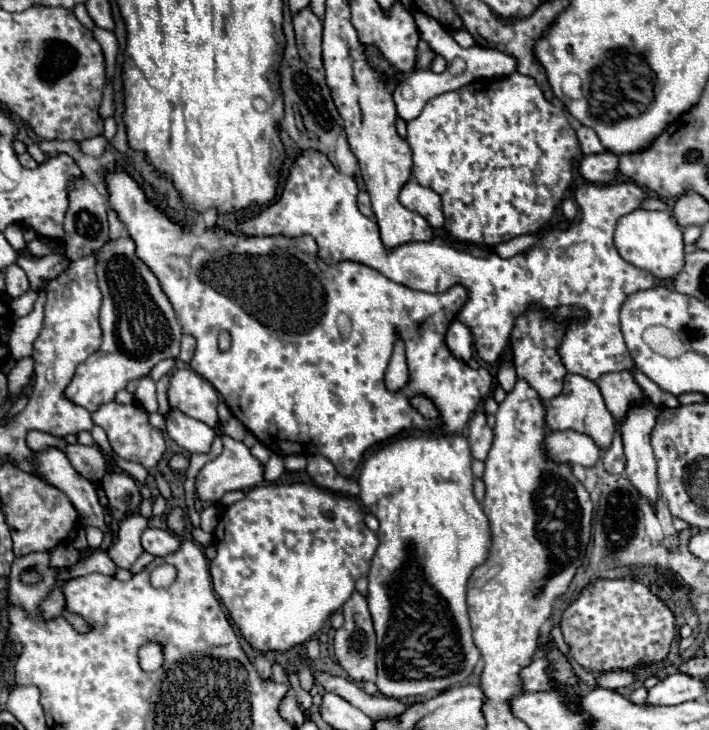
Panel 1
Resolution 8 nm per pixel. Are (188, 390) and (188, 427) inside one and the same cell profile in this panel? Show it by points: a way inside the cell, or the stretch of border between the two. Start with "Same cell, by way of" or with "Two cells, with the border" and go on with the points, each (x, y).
Two cells, with the border (171, 409), (180, 410), (182, 414), (186, 414), (186, 416), (190, 416), (190, 418), (199, 420), (210, 426), (210, 428), (216, 429)

